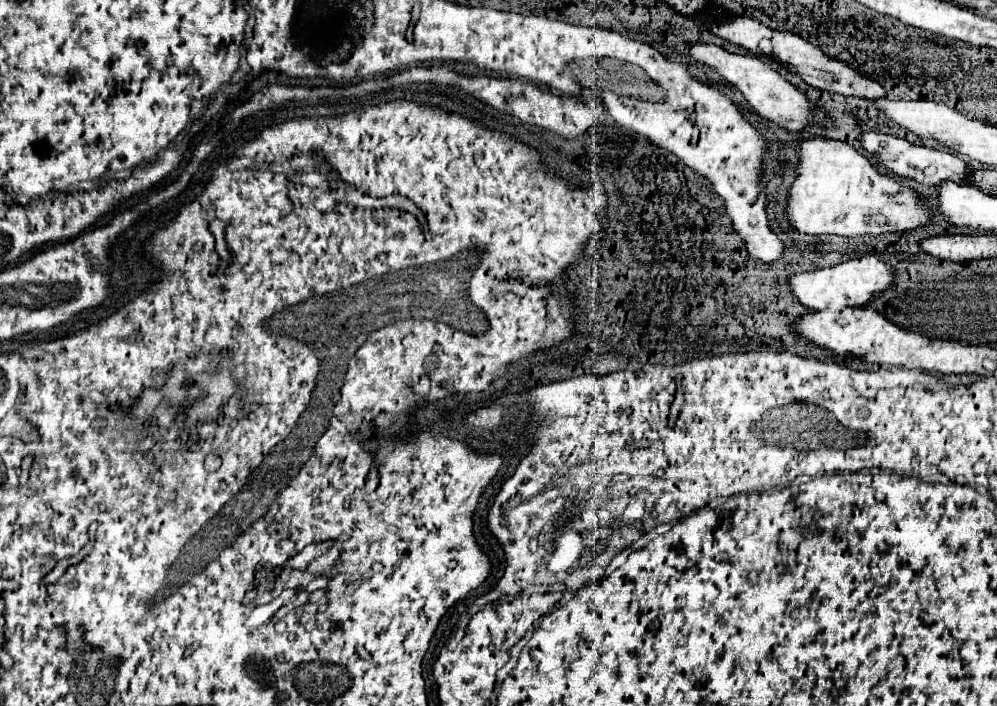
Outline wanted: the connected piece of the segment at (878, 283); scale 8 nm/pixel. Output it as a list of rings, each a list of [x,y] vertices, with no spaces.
[[[865,256],[857,260],[847,260],[831,268],[815,268],[809,272],[799,272],[789,278],[789,290],[809,310],[817,308],[849,308],[849,306],[861,306],[867,304],[875,290],[885,290],[893,282],[891,266],[877,260],[875,256]]]

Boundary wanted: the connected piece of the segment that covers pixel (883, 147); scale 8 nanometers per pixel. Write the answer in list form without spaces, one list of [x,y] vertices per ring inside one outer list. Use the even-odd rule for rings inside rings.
[[[865,132],[859,138],[863,152],[867,152],[869,156],[873,156],[881,166],[885,166],[891,174],[905,178],[905,180],[917,180],[921,184],[939,184],[943,180],[953,180],[953,182],[965,182],[967,172],[971,170],[961,158],[943,152],[943,150],[933,150],[933,148],[925,148],[925,146],[917,146],[911,144],[903,138],[895,138],[889,134],[877,134],[877,132]]]

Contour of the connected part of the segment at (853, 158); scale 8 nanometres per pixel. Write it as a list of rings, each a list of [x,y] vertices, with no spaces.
[[[795,132],[793,138],[799,144],[799,162],[795,180],[789,188],[785,216],[797,232],[859,236],[903,232],[927,224],[925,218],[929,216],[929,208],[917,194],[907,186],[877,174],[875,166],[849,144],[809,136],[807,132]]]

